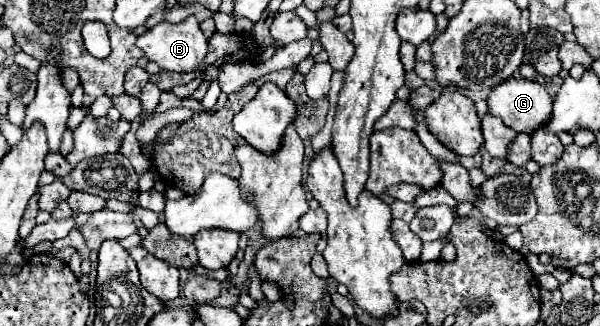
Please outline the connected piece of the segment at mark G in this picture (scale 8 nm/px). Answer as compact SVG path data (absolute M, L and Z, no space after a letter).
M512 76L508 82L504 82L504 86L496 86L496 90L492 90L492 94L488 98L488 108L490 108L490 114L502 118L504 124L510 126L512 130L534 134L552 116L552 96L546 92L546 88L542 84Z

